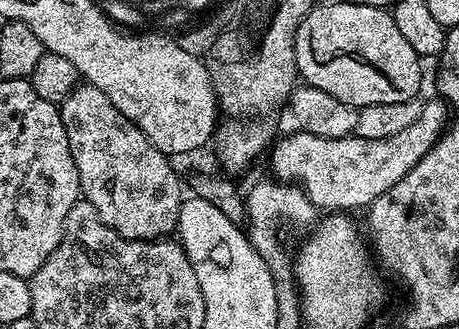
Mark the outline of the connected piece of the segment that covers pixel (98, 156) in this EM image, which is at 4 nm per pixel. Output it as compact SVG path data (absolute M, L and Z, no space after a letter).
M83 83L74 89L65 100L61 101L60 111L64 130L68 134L68 146L72 150L72 162L76 162L78 171L78 187L81 195L92 206L96 206L96 214L116 234L129 240L161 240L169 237L177 229L180 206L184 199L182 188L178 185L178 176L174 173L171 157L161 153L136 125L108 98L100 89Z

